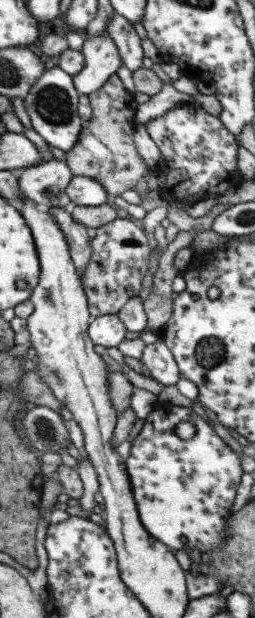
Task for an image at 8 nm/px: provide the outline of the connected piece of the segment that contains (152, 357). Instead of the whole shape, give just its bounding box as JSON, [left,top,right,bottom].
[140,341,180,387]

